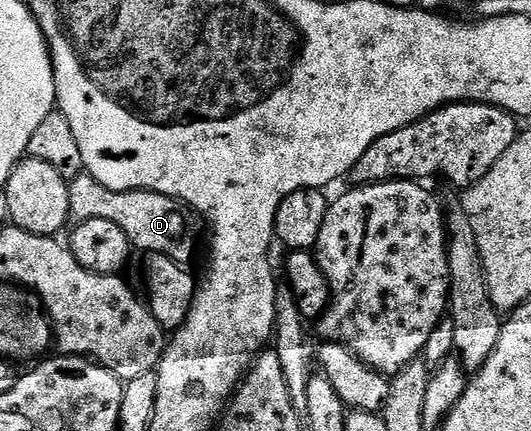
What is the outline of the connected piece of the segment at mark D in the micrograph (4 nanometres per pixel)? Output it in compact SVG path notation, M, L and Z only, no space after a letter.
M84 171L69 182L69 215L77 223L107 219L123 230L134 250L142 249L145 255L167 255L175 263L186 267L192 266L193 252L201 237L201 225L203 229L201 214L186 208L173 197L146 189L128 189L122 193L111 191L111 187L103 187L103 183Z

